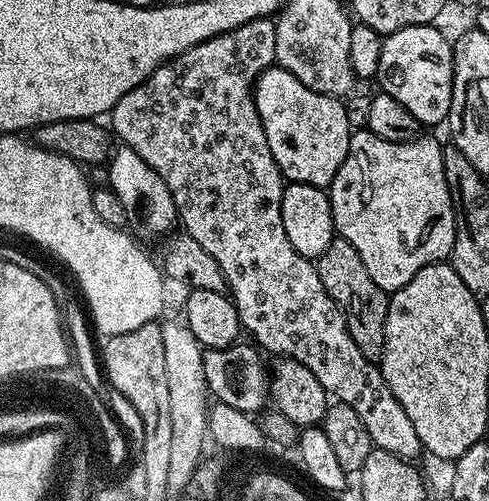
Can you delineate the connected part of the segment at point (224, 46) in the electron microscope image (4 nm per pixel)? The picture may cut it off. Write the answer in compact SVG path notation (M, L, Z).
M258 16L256 20L245 22L245 26L237 26L237 30L229 30L185 50L119 99L109 113L110 127L126 147L141 154L141 158L161 174L173 194L182 231L197 238L197 242L213 254L217 266L221 266L242 331L246 335L248 332L252 336L248 337L264 353L296 360L313 370L328 397L357 410L357 418L365 422L374 447L415 462L419 455L424 455L425 449L421 438L417 438L417 430L413 430L413 422L409 422L409 414L405 414L401 402L393 398L393 390L389 390L380 365L357 350L357 342L353 342L349 334L342 310L327 295L318 267L297 254L293 242L285 238L285 226L281 222L285 177L269 150L265 126L261 126L255 105L255 81L276 63L276 39L275 20Z

